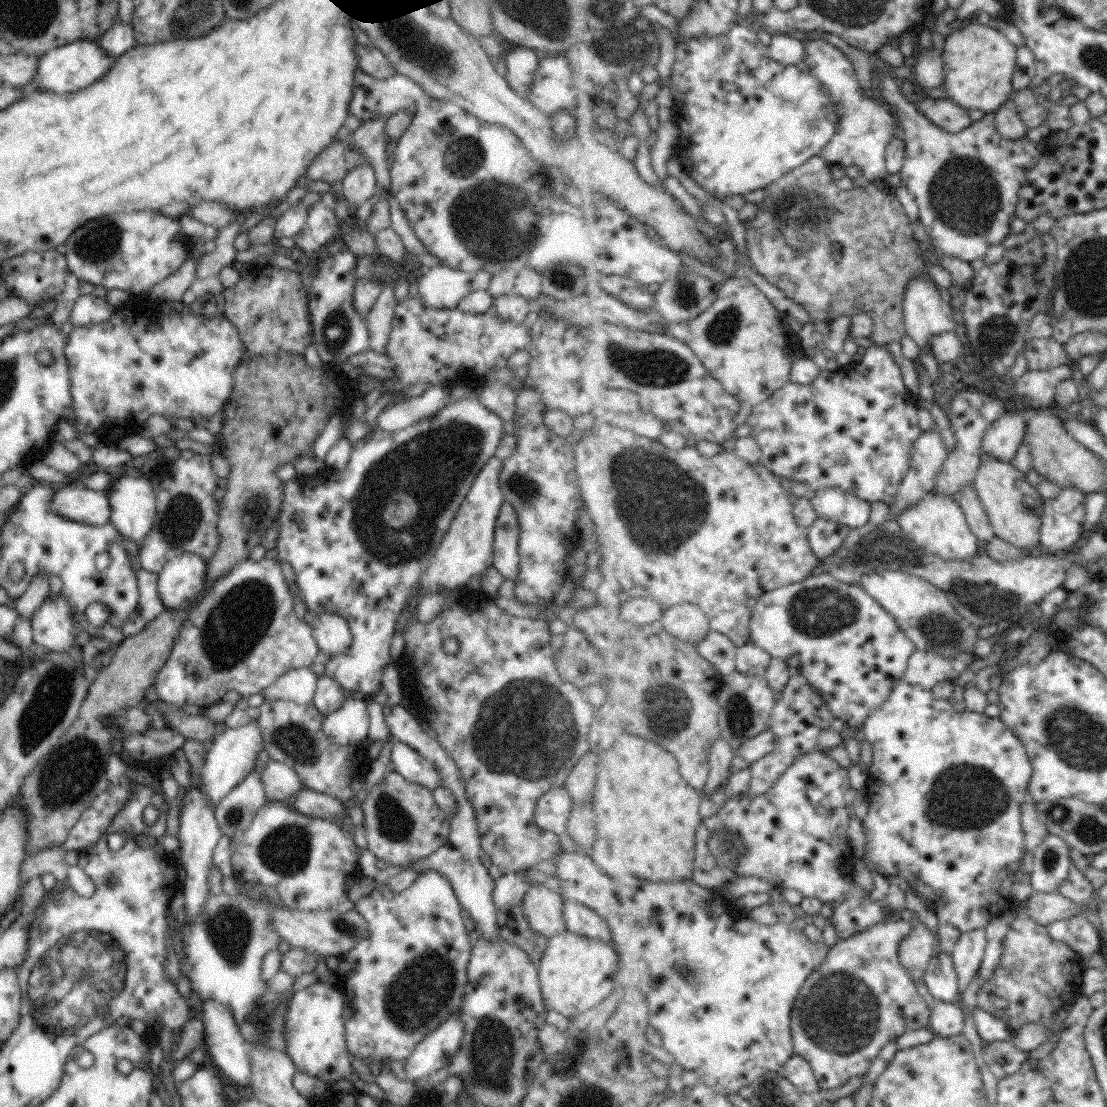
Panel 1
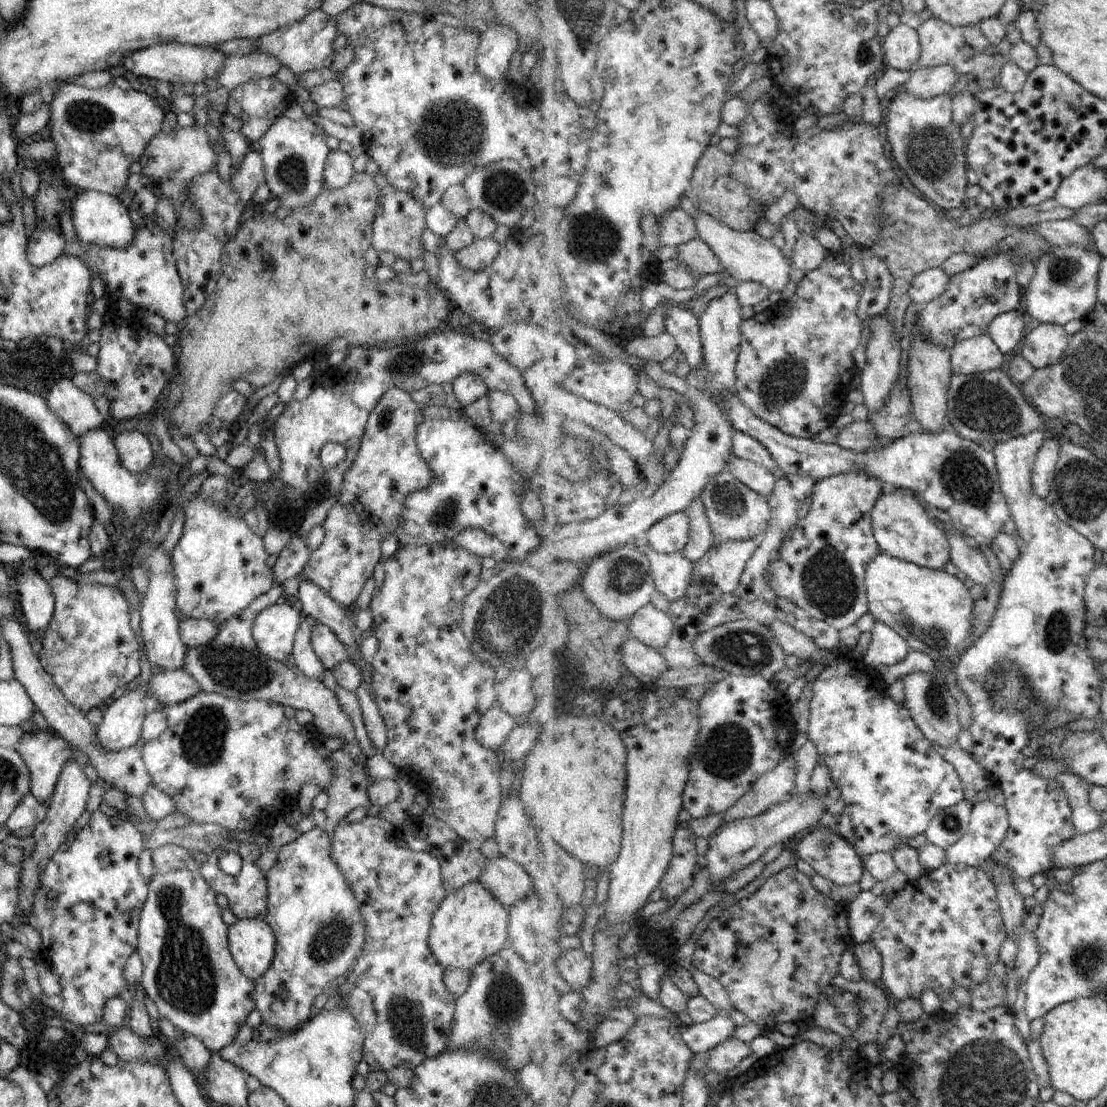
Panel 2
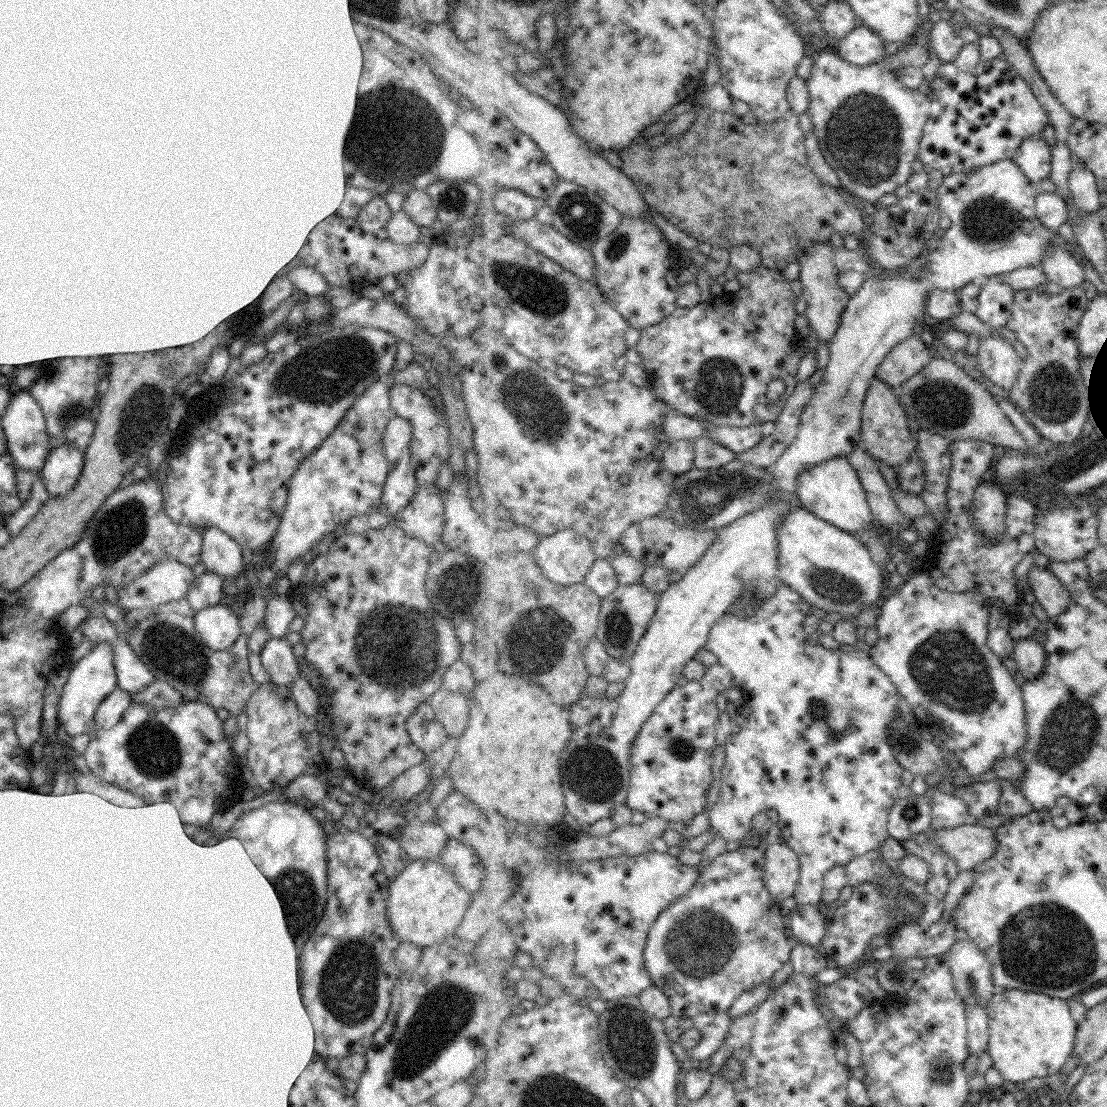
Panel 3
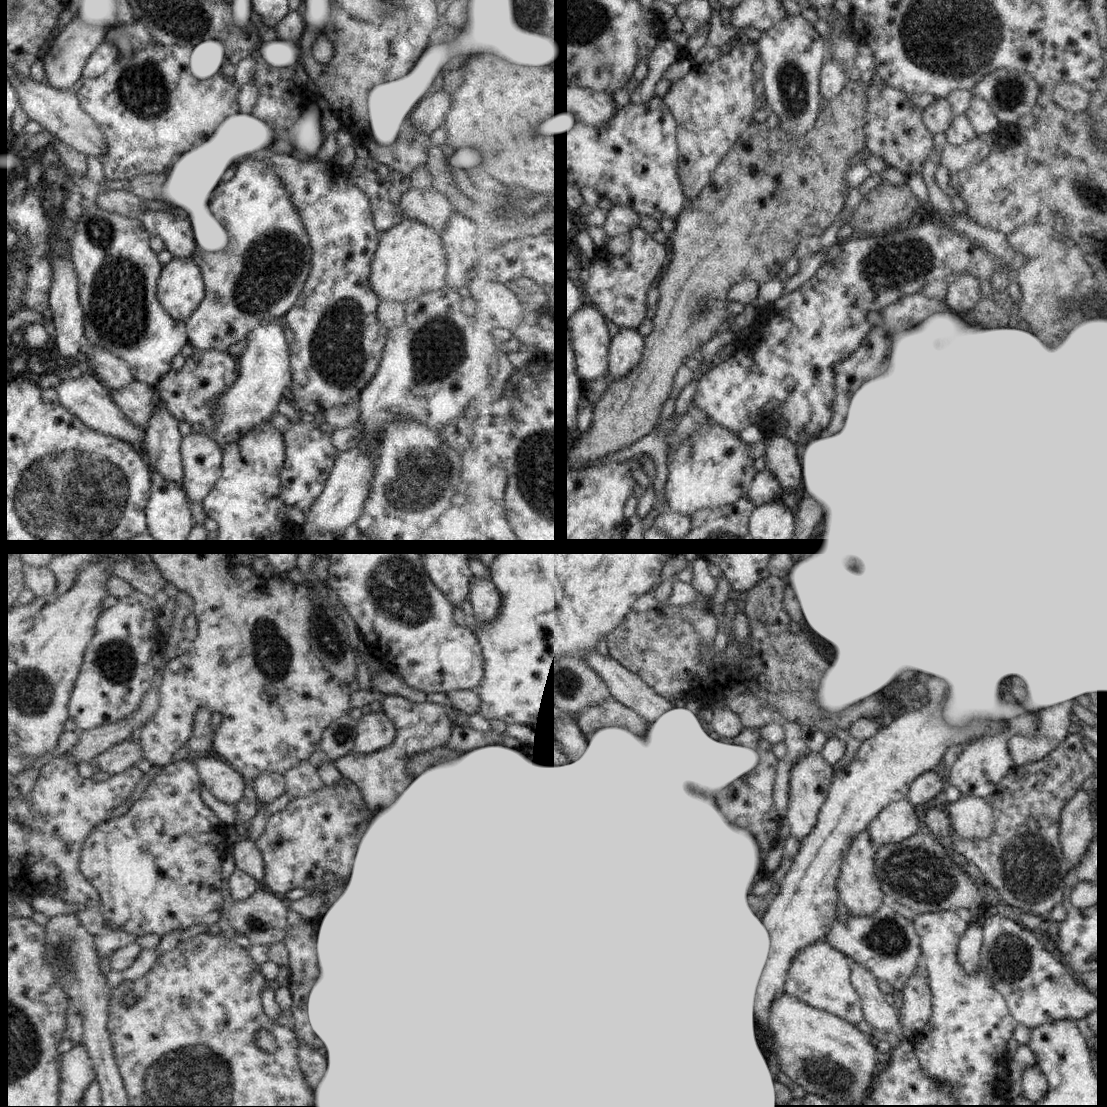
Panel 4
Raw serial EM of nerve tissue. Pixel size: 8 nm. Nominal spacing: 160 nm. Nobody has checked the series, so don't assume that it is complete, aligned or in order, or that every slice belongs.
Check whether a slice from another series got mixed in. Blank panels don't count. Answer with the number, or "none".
none

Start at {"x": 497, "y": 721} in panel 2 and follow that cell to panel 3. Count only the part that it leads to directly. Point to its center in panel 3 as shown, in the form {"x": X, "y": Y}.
{"x": 426, "y": 731}

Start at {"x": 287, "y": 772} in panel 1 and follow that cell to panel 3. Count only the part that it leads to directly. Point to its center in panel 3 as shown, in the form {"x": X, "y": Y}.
{"x": 132, "y": 676}

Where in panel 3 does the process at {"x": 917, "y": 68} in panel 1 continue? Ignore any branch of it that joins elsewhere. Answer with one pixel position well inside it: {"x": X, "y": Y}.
{"x": 838, "y": 19}

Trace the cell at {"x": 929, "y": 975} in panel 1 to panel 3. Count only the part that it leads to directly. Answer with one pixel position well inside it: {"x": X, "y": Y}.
{"x": 808, "y": 927}

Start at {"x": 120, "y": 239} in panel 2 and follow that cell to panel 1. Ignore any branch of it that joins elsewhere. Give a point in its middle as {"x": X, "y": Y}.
{"x": 89, "y": 310}

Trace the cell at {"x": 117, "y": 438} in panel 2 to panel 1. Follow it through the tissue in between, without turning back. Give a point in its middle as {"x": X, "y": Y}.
{"x": 181, "y": 582}

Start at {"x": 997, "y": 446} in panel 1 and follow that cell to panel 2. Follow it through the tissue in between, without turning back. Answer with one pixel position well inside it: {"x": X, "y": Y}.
{"x": 976, "y": 356}

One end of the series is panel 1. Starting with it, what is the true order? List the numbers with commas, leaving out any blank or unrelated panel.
1, 3, 4, 2

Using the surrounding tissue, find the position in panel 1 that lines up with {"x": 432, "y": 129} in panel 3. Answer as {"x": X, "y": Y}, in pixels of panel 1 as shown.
{"x": 535, "y": 214}

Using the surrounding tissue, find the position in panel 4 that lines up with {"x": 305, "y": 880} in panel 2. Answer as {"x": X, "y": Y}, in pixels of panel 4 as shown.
{"x": 240, "y": 224}

